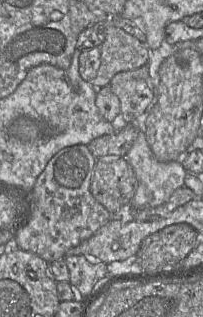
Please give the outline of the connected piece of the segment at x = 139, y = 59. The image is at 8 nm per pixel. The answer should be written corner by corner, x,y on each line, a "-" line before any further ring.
108,22
106,38
100,46
100,67
91,84
100,89
108,86
117,73
148,65
150,52
146,44

